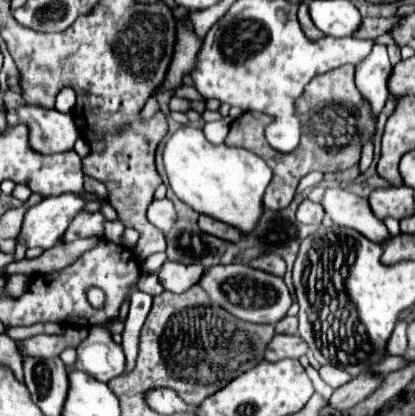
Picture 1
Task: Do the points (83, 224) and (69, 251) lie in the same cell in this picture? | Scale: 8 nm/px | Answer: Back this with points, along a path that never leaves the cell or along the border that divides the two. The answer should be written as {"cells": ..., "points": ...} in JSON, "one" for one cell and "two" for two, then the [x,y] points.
{"cells":"two","points":[[61,242],[69,243],[72,241],[77,241],[78,239],[101,238]]}

